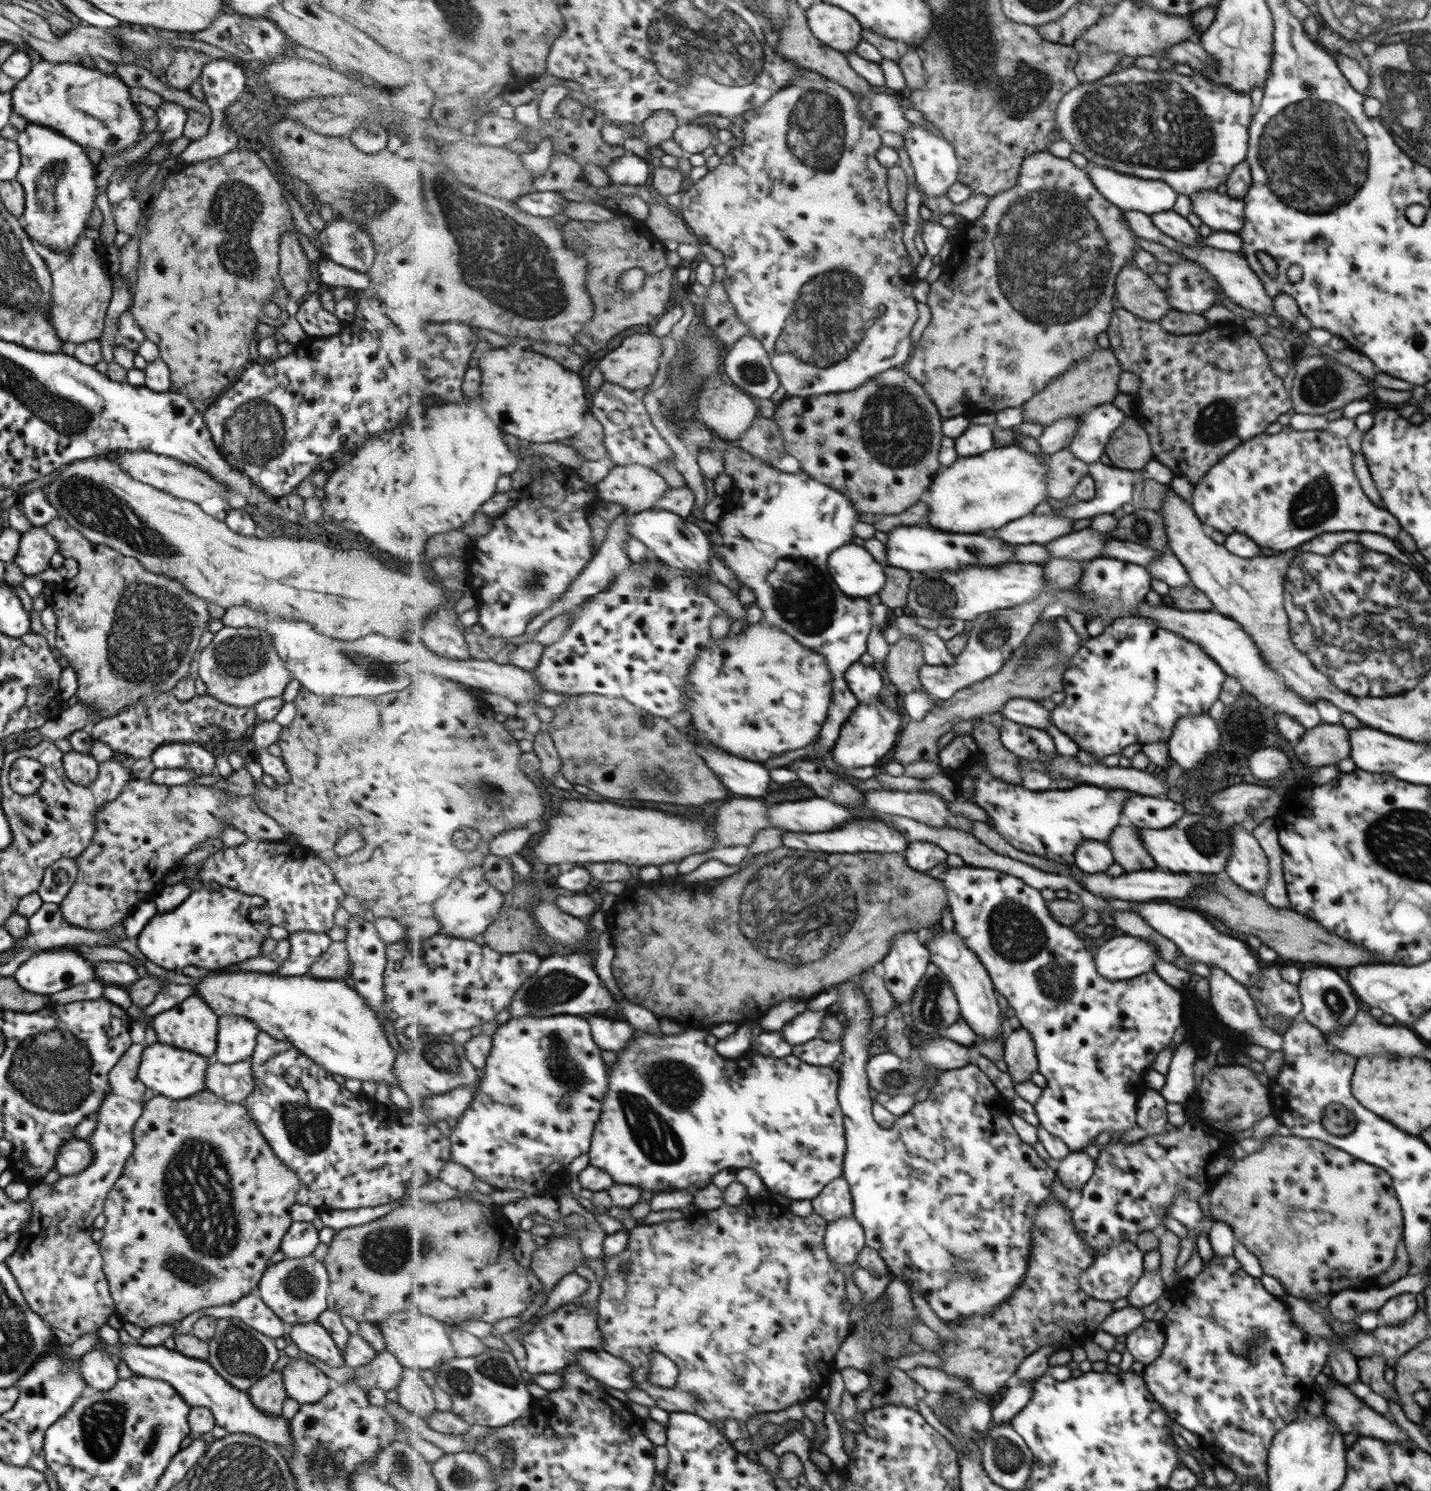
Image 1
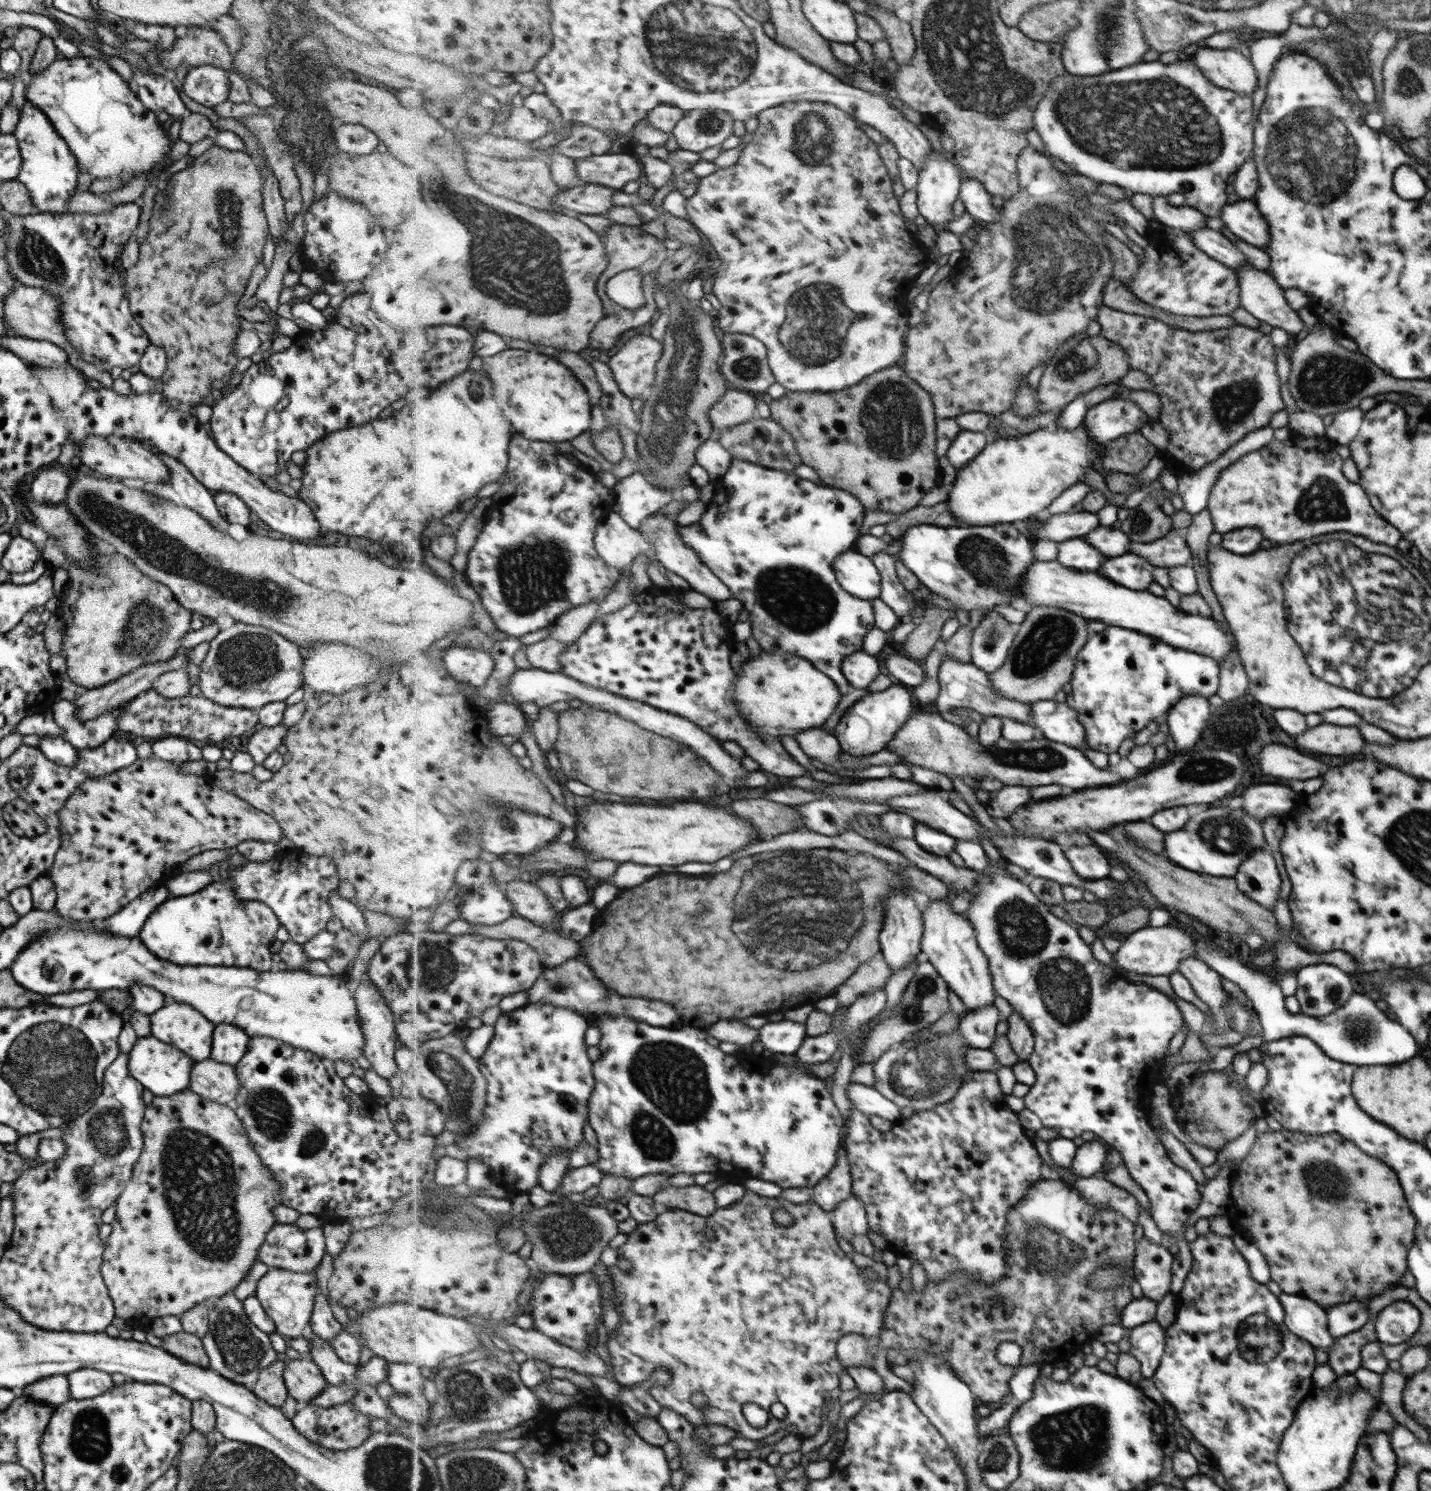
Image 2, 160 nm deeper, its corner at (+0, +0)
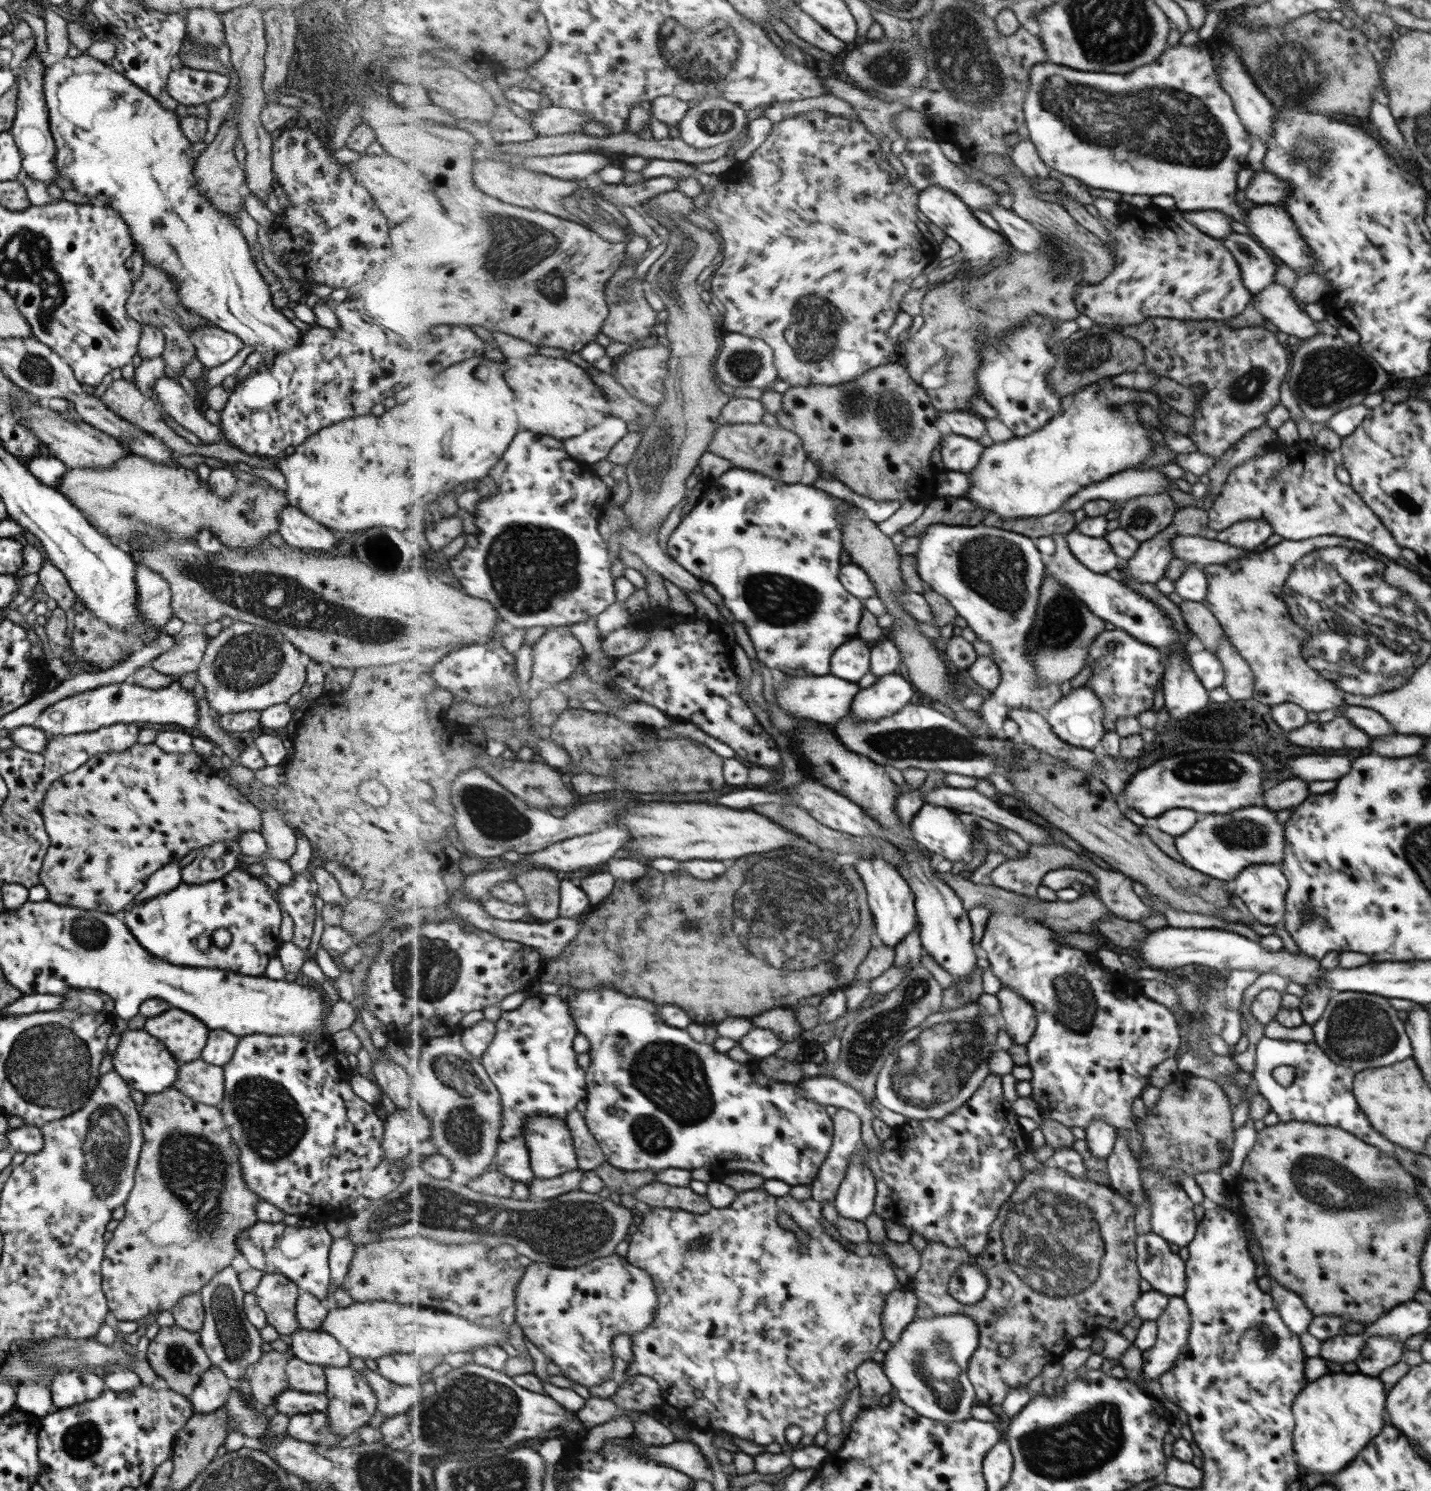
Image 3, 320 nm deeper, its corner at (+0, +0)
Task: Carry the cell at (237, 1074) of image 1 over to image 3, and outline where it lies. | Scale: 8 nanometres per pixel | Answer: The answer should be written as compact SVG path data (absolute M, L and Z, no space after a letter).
M200 1058L188 1063L179 1063L178 1072L172 1087L197 1103L219 1107L224 1096L222 1067L207 1064Z

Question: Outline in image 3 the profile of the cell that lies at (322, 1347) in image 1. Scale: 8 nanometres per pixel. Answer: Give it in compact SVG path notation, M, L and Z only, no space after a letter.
M323 1366L323 1374L326 1380L325 1396L328 1403L324 1413L328 1420L328 1427L333 1434L338 1436L347 1436L355 1428L367 1424L369 1418L376 1410L376 1400L373 1391L365 1383L365 1379L359 1371L345 1366L337 1368L335 1366Z

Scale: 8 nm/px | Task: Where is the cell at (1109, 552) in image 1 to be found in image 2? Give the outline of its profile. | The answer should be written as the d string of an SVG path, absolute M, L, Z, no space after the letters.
M1174 531L1150 543L1130 541L1128 552L1147 559L1154 567L1188 565L1191 560L1182 533Z

